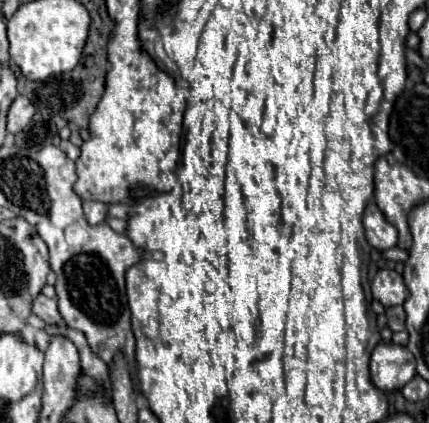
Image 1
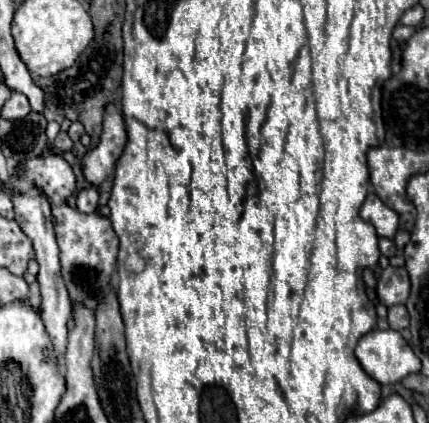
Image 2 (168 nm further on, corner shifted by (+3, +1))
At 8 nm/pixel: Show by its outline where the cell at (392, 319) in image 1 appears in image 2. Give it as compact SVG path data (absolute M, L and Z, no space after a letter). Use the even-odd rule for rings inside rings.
M397 304L397 306L391 306L389 308L389 314L387 314L387 320L389 320L389 326L391 328L397 328L397 330L403 330L409 326L409 312L403 304Z

